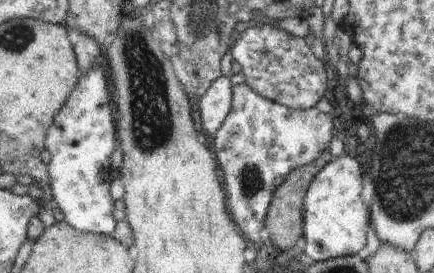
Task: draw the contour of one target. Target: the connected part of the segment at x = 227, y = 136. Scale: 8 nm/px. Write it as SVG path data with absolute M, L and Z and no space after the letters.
M240 83L232 88L233 98L231 112L228 118L214 134L213 148L215 160L221 174L228 214L236 224L239 232L248 243L260 246L261 230L266 226L266 214L273 196L286 176L296 168L309 164L318 159L318 156L329 149L329 143L335 131L332 117L322 113L316 106L310 109L290 109L282 104L273 102L258 92L255 92L247 83Z

